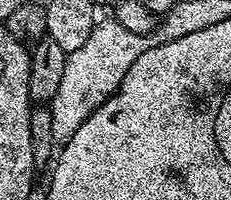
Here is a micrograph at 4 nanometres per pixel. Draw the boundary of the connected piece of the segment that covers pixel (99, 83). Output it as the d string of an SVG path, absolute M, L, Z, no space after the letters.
M113 19L107 21L100 20L93 27L93 32L89 34L89 39L85 39L82 47L77 47L77 51L67 54L65 63L65 75L61 75L61 83L57 87L57 95L49 102L49 108L52 115L53 139L56 143L66 143L97 111L97 107L104 105L111 94L117 92L121 87L121 79L129 72L129 67L145 55L145 51L150 49L153 44L151 37L142 37L134 31L129 31L121 27Z

